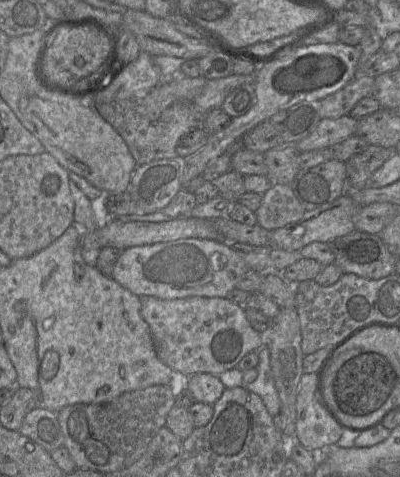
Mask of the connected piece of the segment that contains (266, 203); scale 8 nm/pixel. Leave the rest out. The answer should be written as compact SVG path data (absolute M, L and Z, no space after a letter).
M273 184L263 194L255 215L259 226L272 231L300 220L305 212L290 185Z

